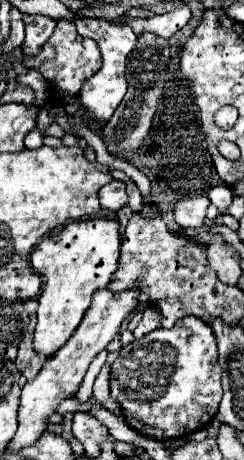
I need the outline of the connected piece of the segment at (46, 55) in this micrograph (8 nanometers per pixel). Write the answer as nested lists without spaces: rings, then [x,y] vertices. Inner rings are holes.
[[[58,19],[56,21],[56,29],[50,35],[50,39],[42,45],[40,53],[34,57],[26,57],[22,59],[22,65],[26,69],[36,69],[44,75],[44,79],[50,85],[52,91],[52,101],[54,103],[62,103],[64,97],[76,97],[84,85],[84,81],[88,81],[100,67],[102,67],[102,57],[98,51],[96,41],[82,37],[76,33],[76,25],[68,19]]]

